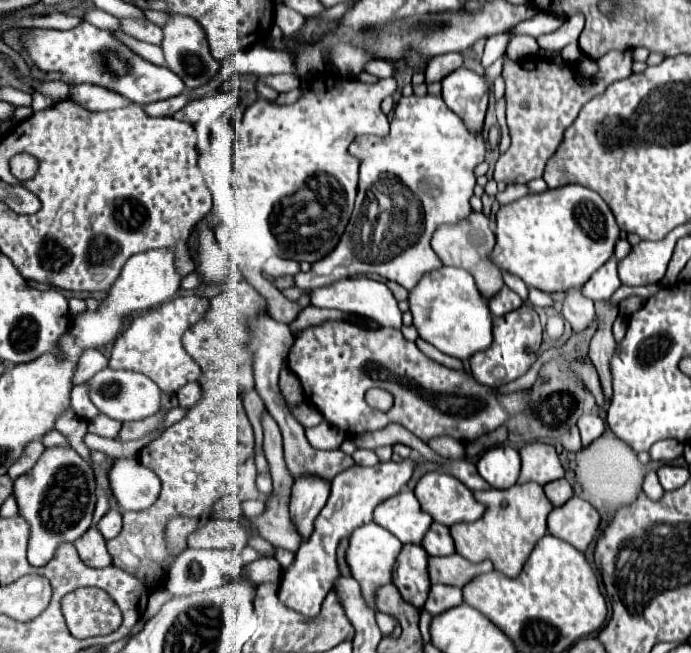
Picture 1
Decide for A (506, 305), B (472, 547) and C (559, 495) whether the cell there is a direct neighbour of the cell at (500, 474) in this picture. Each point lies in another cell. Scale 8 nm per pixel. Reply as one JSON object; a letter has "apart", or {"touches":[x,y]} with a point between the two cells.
{"A":"apart","B":{"touches":[504,488]},"C":"apart"}

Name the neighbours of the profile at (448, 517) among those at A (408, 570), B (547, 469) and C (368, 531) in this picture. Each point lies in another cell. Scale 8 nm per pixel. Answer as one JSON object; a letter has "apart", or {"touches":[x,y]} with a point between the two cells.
{"A":"apart","B":"apart","C":"apart"}

